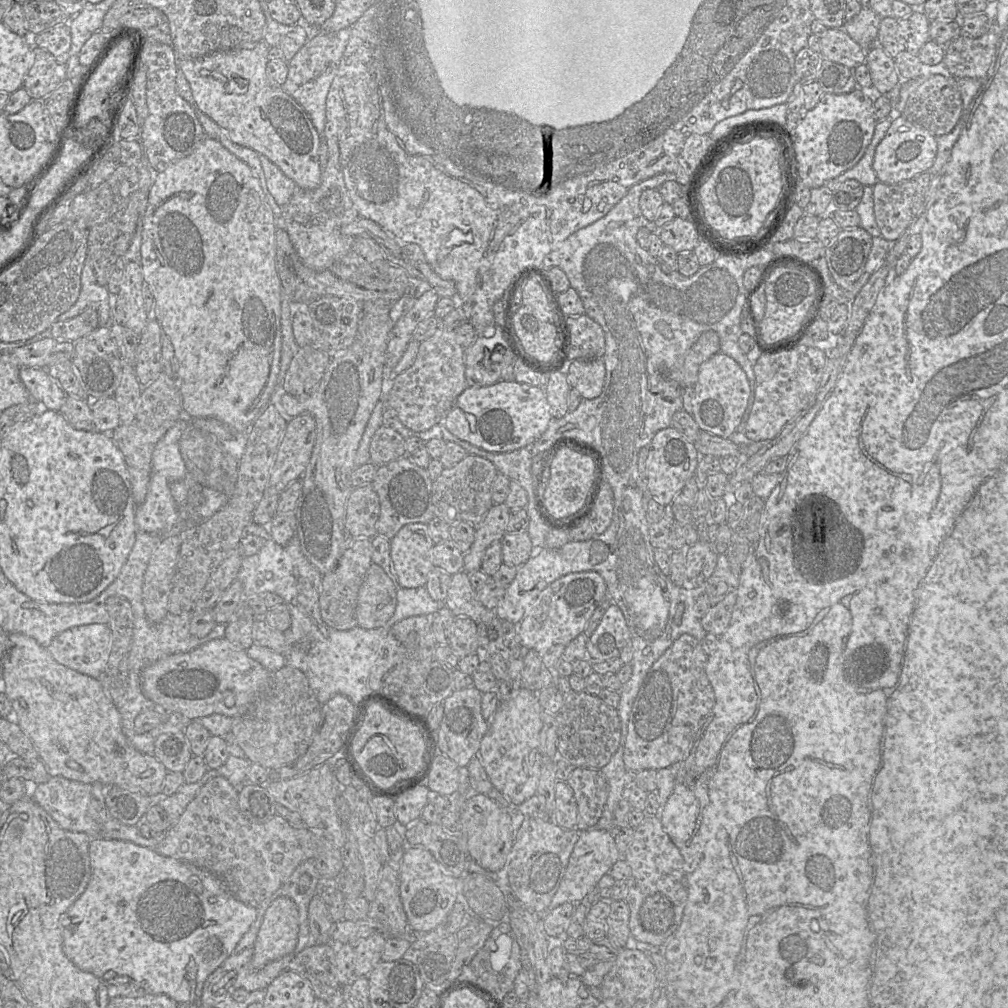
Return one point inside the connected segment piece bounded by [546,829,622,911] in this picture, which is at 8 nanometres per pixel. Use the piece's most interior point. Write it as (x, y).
(594, 854)

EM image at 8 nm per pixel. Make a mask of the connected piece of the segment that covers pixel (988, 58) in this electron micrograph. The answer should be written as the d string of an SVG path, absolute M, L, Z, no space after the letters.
M992 22L991 29L978 38L959 36L943 47L942 63L955 79L984 80L996 56L999 27Z

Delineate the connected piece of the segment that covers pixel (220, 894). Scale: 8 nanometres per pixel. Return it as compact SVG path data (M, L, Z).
M91 838L89 860L89 883L61 920L65 955L106 985L131 983L148 994L167 995L178 1004L197 1002L206 979L255 921L256 908L238 900L214 875L131 841Z

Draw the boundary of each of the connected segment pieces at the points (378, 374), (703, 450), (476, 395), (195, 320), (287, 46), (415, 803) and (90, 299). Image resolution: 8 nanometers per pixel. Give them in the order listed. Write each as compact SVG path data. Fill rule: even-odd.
M382 299L364 302L357 336L353 344L344 351L332 355L325 373L312 395L306 400L298 400L284 394L282 404L289 416L310 414L316 424L316 439L309 464L300 477L302 493L295 510L297 537L304 557L322 575L337 566L342 552L347 547L348 534L345 528L347 499L351 490L351 473L355 468L355 457L371 413L384 398L384 369L386 349L394 322L390 317L393 303Z
M701 432L696 441L696 447L701 456L713 456L717 458L723 457L739 457L746 455L750 457L757 453L764 443L751 442L746 446L739 446L729 438L722 438L708 432Z
M512 380L498 381L491 386L467 387L442 424L457 438L482 450L504 453L533 443L546 431L552 419L543 387Z
M206 136L198 147L188 156L158 171L150 190L144 216L141 220L141 269L144 280L154 298L156 322L163 334L168 336L175 352L177 362L177 381L181 394L183 411L192 419L216 419L239 433L249 432L253 423L271 404L272 394L281 383L281 305L282 285L276 270L276 219L259 180L250 168L218 141Z
M267 14L263 42L269 47L281 50L284 60L288 62L309 40L309 26L310 24L306 27L281 24L272 20Z
M426 784L403 794L394 800L397 823L407 826L420 819L422 810L429 802L432 802L432 791Z
M87 257L82 268L80 281L81 288L77 301L66 312L59 315L57 321L65 322L79 316L88 309L93 309L98 313L99 327L109 326L112 321L109 291L96 282L91 262Z

